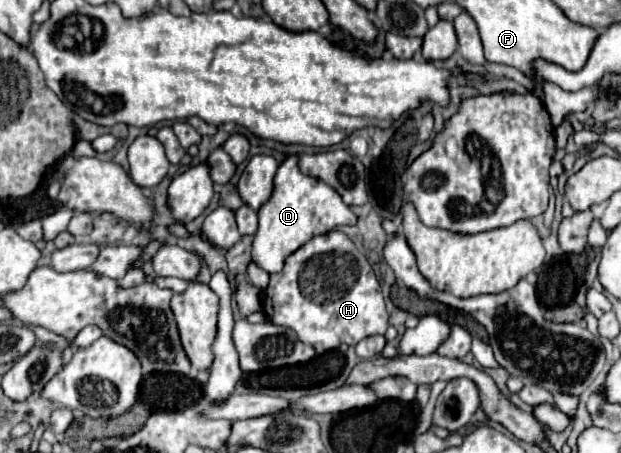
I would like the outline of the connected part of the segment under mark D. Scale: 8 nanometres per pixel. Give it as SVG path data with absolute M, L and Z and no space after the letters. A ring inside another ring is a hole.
M288 155L280 163L274 177L274 191L258 211L260 227L254 235L252 259L268 273L278 273L284 259L314 235L328 233L338 225L352 225L356 221L356 215L342 203L342 199L338 199L338 193L332 187L326 187L326 183L300 171L298 159L298 155Z

